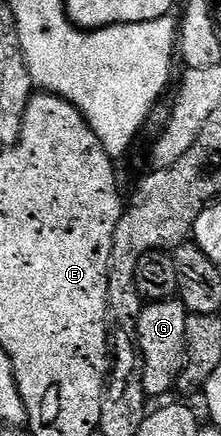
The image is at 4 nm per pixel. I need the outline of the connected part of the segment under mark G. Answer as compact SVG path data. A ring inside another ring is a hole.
M176 298L162 302L148 302L136 321L136 345L140 347L140 360L144 363L144 393L155 400L177 389L180 373L184 370L184 345L188 310Z

